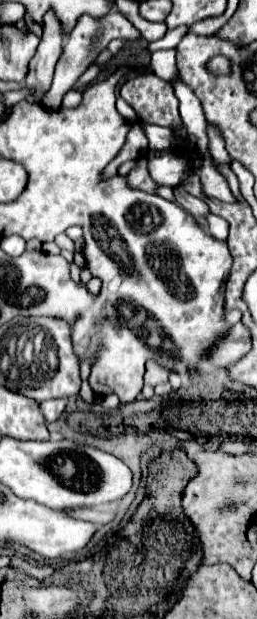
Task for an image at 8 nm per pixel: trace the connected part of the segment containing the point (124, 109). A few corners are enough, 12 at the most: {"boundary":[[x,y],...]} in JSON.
{"boundary":[[122,97],[116,100],[118,112],[130,122],[137,120],[135,111]]}

